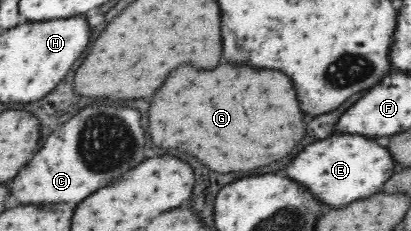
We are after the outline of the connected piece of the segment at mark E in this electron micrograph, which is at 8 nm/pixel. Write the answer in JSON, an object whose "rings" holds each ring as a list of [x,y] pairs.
{"rings":[[[340,134],[306,146],[306,150],[300,152],[290,166],[286,166],[286,174],[306,186],[322,204],[342,208],[354,200],[383,192],[382,186],[394,169],[395,160],[392,160],[388,148],[380,146],[376,140],[360,134]]]}

